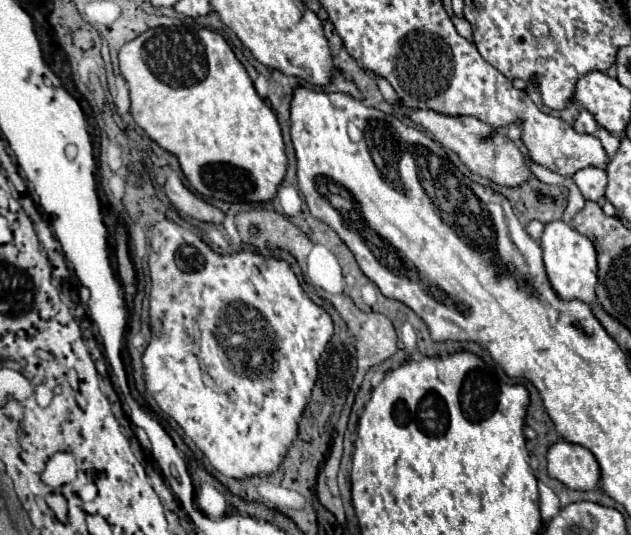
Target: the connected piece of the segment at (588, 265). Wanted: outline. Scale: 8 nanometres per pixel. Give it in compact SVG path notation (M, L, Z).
M556 220L546 224L544 234L540 238L540 246L544 250L544 266L554 292L562 300L584 300L586 304L592 304L596 298L596 284L598 284L598 264L594 244L586 236L576 232L572 226L564 224L562 220Z

